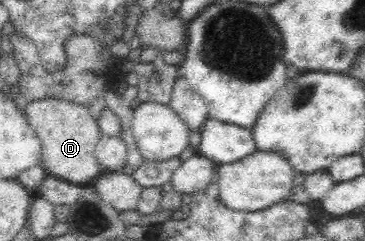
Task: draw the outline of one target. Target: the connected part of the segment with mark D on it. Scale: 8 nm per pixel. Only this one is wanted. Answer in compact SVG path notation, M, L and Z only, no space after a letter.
M49 96L43 99L29 99L23 112L27 123L40 137L44 153L41 165L48 175L74 184L87 183L100 175L101 165L94 154L100 138L99 126L85 106Z

